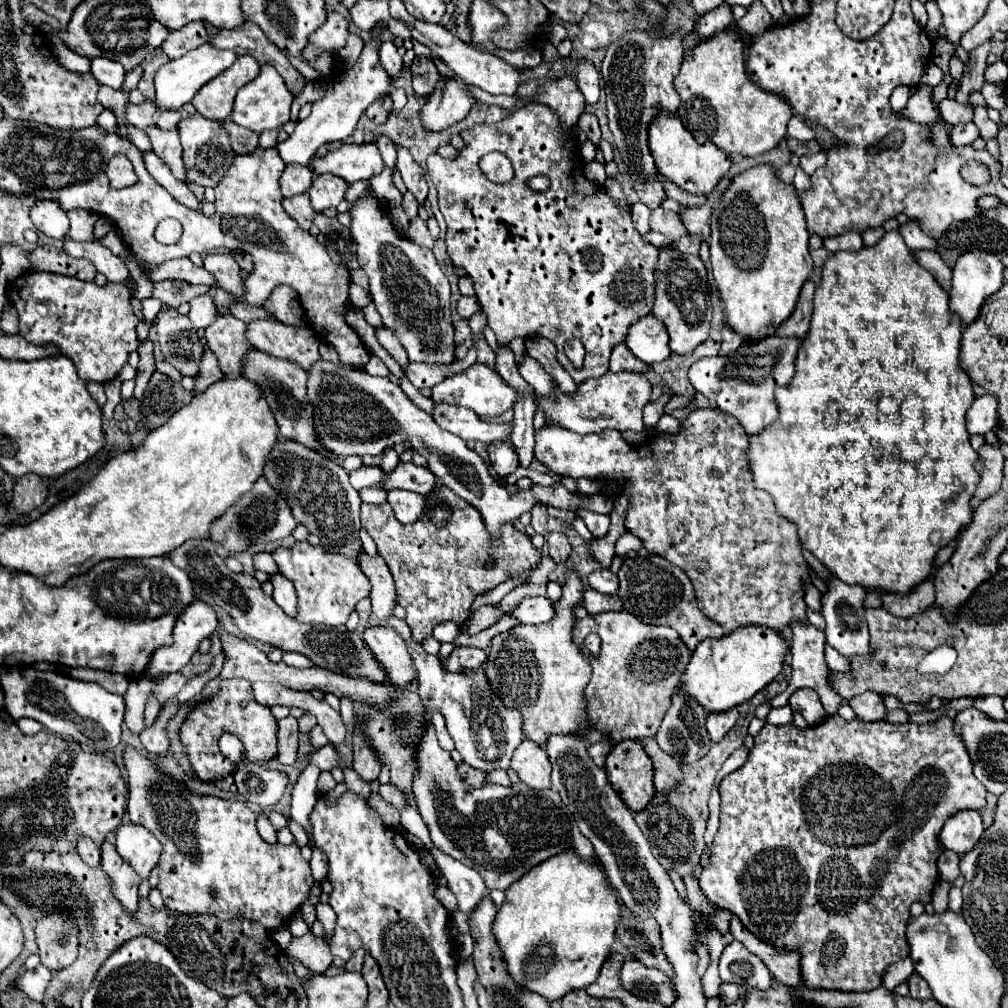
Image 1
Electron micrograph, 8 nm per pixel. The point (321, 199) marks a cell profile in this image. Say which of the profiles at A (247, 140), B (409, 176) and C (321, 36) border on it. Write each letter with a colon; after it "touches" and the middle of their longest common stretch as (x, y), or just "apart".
A: apart
B: apart
C: apart

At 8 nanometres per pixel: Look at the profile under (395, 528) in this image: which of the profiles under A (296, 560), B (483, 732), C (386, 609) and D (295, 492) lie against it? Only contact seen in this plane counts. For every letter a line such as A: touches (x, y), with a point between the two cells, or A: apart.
A: apart
B: touches (411, 633)
C: touches (390, 574)
D: touches (359, 515)

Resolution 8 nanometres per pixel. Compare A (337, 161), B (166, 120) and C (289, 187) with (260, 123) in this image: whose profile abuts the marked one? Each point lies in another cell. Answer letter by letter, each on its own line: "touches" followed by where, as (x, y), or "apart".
A: apart
B: apart
C: apart

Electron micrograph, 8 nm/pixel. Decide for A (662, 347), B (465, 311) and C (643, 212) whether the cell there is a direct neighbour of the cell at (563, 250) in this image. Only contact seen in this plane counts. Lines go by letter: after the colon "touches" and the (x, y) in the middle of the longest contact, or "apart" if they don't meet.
A: touches (634, 322)
B: touches (477, 301)
C: touches (633, 224)

